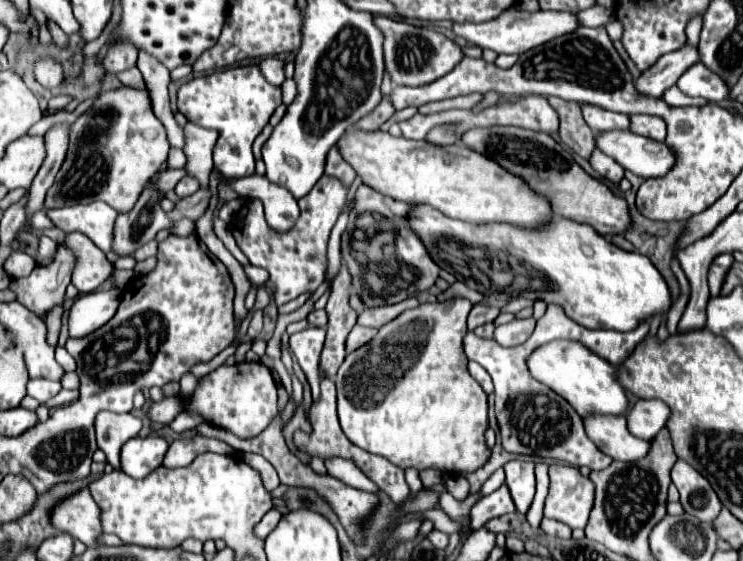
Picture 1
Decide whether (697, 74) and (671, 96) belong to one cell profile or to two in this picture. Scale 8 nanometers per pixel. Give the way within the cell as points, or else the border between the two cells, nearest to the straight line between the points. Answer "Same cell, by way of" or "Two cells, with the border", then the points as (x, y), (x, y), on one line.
Two cells, with the border (677, 85), (680, 88), (680, 91), (683, 91), (685, 94), (688, 94), (692, 97), (701, 97), (707, 99), (708, 103)

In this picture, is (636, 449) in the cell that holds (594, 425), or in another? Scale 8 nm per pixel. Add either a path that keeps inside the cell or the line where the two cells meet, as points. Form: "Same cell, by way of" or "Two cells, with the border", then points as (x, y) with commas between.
Same cell, by way of (615, 440)

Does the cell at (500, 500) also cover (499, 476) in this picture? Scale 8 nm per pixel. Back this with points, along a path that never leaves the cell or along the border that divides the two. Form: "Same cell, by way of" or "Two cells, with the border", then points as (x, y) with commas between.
Two cells, with the border (484, 495), (489, 495), (492, 491), (495, 491), (498, 487), (500, 487), (500, 485), (506, 483)

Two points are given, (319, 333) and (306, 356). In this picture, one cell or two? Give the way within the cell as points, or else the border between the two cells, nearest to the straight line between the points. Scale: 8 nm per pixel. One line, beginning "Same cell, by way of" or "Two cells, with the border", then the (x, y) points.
Same cell, by way of (303, 339)

